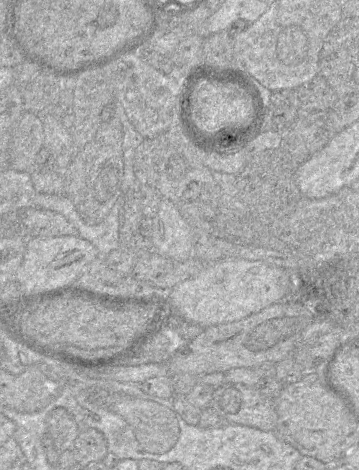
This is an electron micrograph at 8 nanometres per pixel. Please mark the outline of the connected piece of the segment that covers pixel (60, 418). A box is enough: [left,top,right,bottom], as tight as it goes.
[47,408,80,452]

